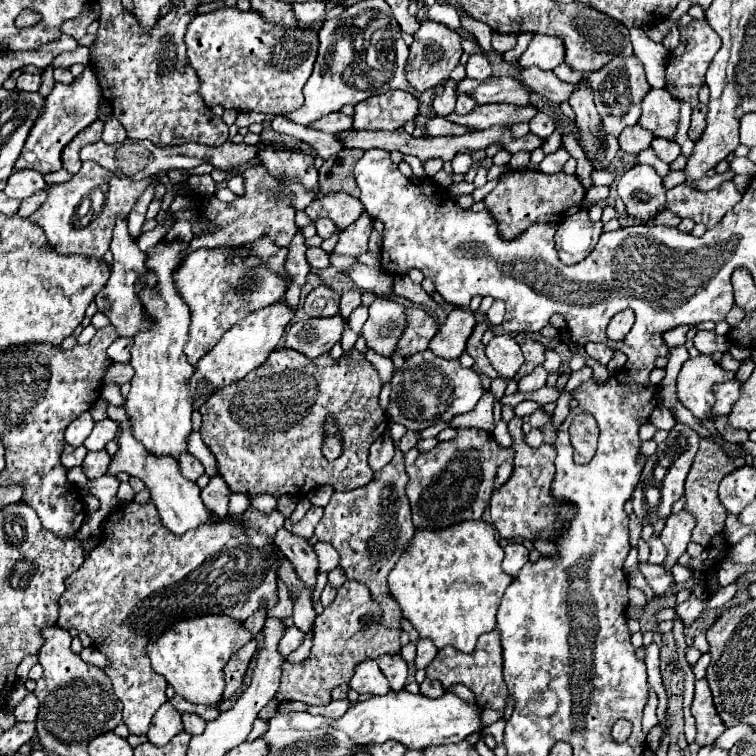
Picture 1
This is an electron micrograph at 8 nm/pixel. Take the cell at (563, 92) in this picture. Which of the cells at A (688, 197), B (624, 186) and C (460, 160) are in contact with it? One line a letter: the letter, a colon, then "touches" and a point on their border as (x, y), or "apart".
A: apart
B: apart
C: apart

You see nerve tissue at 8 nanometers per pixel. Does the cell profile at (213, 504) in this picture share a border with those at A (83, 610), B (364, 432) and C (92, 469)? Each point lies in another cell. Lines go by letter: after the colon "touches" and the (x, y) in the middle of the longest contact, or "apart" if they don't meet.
A: touches (219, 516)
B: touches (225, 482)
C: apart

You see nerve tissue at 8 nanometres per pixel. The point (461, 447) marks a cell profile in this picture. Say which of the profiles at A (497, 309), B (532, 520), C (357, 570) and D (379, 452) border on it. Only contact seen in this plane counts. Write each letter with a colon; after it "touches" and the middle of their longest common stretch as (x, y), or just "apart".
A: apart
B: touches (489, 500)
C: touches (408, 499)
D: apart

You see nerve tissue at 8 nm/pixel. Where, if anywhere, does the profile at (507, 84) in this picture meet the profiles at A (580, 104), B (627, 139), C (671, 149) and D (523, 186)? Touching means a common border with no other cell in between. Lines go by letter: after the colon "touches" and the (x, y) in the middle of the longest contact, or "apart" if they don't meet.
A: apart
B: apart
C: apart
D: apart

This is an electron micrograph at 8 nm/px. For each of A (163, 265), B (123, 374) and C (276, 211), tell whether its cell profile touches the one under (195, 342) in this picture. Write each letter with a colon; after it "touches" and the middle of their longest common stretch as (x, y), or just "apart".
A: touches (189, 311)
B: apart
C: touches (213, 247)

